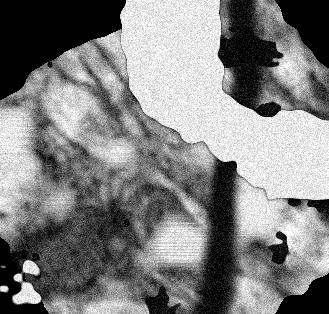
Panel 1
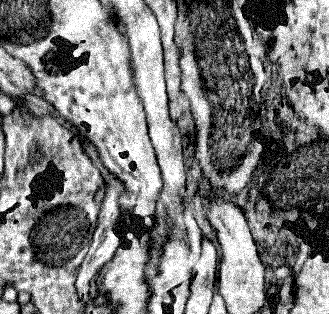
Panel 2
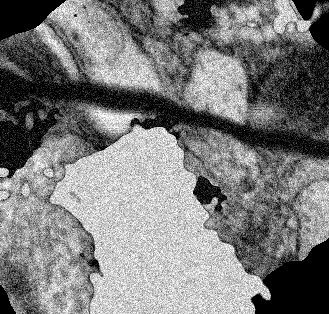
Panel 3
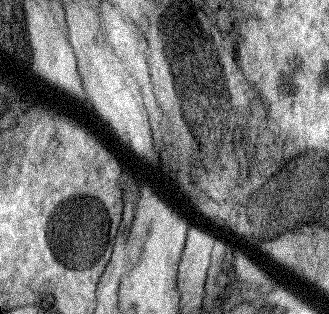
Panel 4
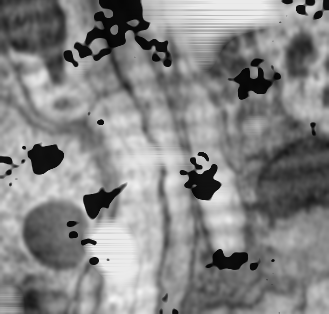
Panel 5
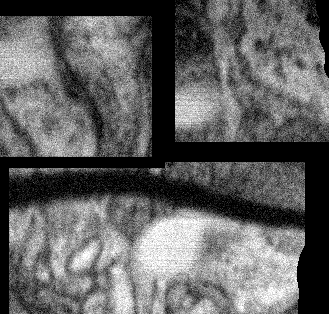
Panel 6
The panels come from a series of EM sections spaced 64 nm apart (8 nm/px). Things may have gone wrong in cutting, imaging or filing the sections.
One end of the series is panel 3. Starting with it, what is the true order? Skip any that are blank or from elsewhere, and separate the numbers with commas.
3, 5, 4, 2, 1, 6

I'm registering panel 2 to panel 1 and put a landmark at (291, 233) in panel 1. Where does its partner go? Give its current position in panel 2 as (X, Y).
(86, 18)

